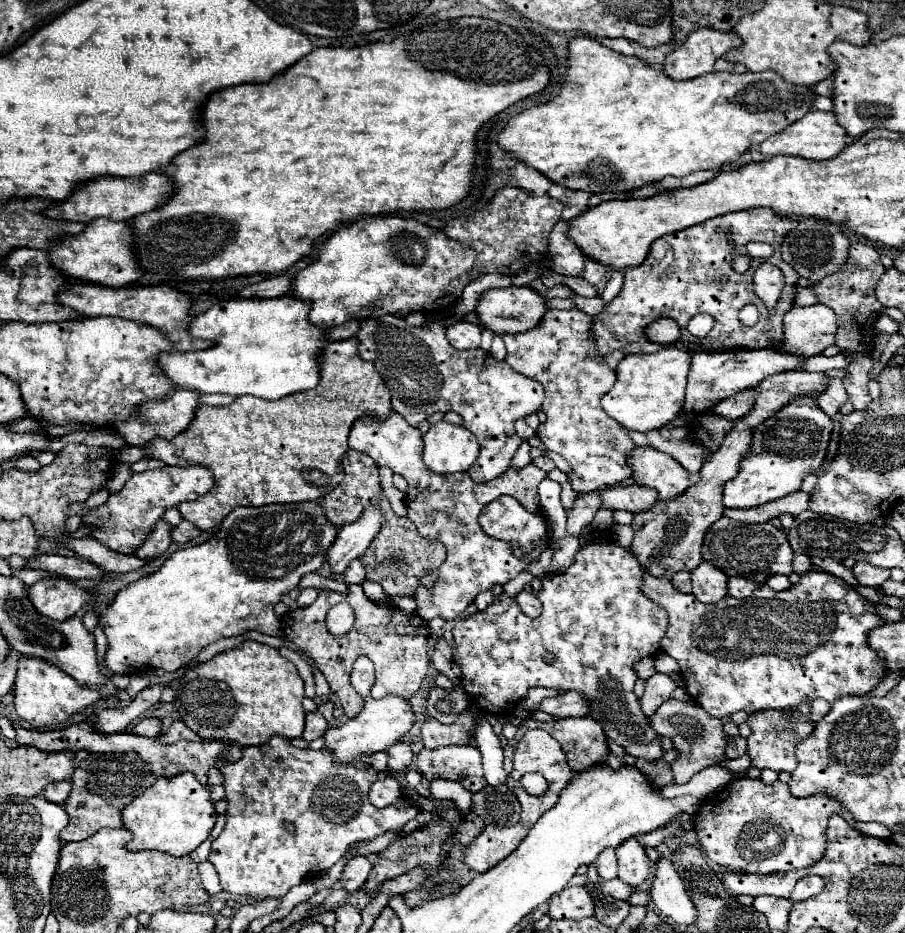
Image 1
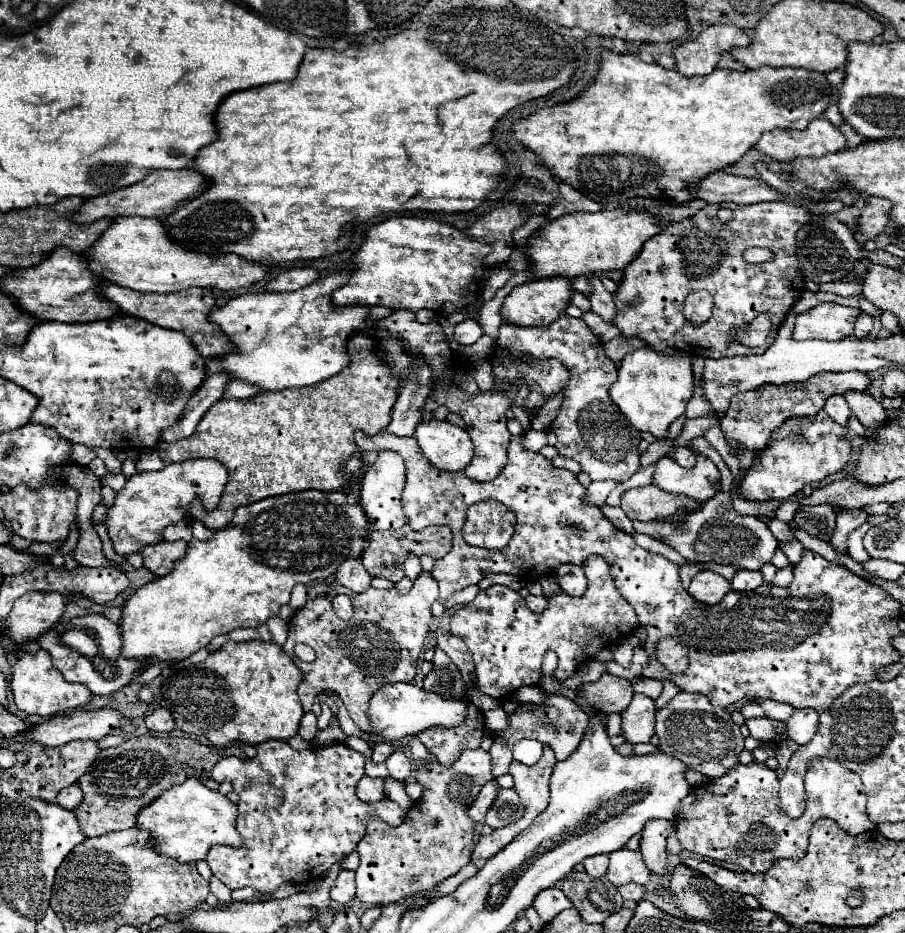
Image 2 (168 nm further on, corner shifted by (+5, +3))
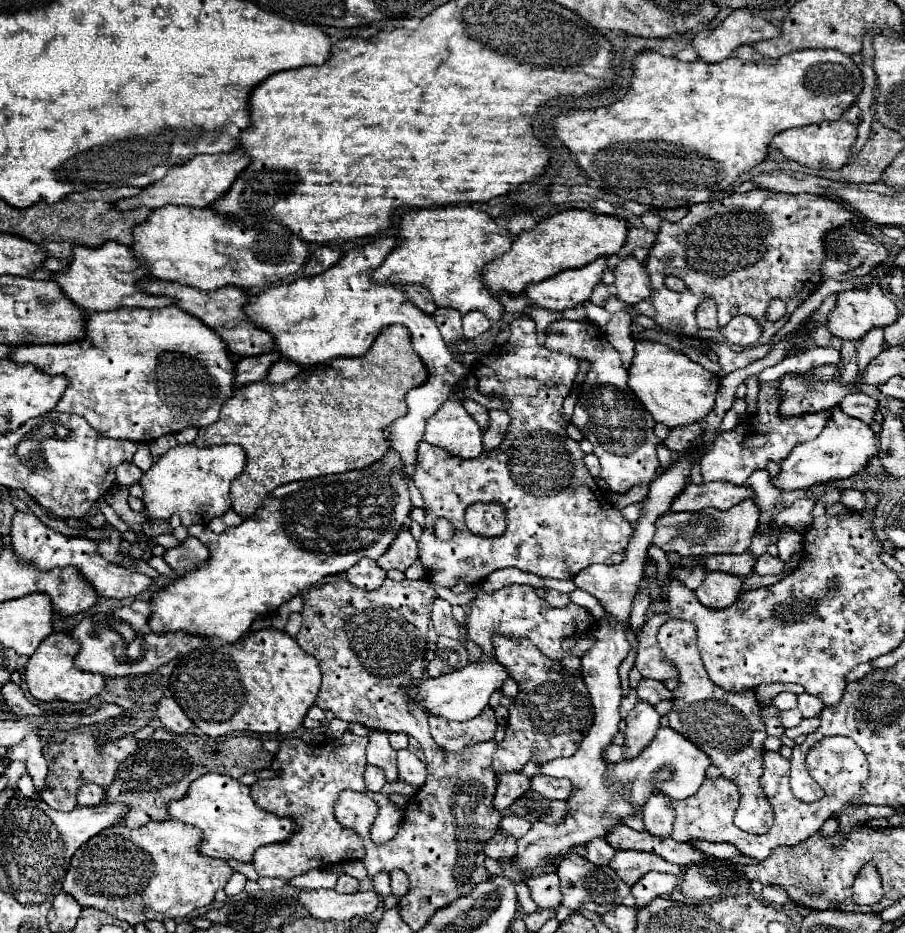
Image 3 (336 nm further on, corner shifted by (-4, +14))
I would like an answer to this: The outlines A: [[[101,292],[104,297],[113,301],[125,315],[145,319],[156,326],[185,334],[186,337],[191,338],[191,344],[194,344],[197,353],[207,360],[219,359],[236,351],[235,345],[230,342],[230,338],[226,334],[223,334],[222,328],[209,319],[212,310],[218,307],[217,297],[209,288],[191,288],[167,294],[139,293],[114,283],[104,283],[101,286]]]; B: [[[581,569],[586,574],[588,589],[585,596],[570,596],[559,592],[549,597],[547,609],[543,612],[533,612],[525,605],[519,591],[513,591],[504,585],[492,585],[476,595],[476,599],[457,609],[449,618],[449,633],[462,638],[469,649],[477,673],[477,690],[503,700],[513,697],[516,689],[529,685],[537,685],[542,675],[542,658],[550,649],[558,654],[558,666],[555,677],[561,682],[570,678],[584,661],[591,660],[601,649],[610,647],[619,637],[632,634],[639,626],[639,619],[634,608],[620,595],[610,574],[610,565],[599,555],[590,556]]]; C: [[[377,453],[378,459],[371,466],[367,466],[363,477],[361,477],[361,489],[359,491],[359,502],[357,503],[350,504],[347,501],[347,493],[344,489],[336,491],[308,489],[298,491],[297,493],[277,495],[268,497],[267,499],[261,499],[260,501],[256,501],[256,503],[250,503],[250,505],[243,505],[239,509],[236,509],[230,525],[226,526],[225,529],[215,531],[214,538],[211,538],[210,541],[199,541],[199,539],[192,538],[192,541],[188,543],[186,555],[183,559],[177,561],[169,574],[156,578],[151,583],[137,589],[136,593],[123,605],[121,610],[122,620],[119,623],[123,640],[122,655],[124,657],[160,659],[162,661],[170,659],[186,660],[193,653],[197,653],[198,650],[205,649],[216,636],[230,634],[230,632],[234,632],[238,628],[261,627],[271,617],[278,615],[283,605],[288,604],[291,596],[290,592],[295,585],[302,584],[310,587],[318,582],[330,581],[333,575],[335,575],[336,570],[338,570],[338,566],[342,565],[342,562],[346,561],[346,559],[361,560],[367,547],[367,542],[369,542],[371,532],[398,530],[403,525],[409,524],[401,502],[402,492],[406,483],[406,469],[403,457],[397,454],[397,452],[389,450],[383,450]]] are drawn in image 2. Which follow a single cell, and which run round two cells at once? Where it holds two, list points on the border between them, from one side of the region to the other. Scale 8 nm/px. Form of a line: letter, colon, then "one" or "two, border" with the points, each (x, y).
A: one
B: one
C: two, border (360, 501), (362, 510), (366, 514), (367, 531), (369, 533)

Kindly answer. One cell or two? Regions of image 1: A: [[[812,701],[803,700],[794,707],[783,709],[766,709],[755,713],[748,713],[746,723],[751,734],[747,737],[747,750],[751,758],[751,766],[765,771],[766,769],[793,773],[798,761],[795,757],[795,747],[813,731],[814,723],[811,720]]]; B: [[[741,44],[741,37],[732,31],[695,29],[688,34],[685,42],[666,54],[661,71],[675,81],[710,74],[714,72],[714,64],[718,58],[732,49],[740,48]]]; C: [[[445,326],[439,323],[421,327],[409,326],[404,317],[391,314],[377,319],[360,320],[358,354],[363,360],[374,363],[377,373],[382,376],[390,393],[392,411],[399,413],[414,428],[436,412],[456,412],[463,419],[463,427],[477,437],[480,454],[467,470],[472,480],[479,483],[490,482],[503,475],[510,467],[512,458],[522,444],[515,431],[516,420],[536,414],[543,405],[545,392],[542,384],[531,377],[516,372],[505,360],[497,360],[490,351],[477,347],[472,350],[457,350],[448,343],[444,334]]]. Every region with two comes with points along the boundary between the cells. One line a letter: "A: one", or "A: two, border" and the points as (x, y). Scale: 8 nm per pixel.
A: one
B: one
C: one

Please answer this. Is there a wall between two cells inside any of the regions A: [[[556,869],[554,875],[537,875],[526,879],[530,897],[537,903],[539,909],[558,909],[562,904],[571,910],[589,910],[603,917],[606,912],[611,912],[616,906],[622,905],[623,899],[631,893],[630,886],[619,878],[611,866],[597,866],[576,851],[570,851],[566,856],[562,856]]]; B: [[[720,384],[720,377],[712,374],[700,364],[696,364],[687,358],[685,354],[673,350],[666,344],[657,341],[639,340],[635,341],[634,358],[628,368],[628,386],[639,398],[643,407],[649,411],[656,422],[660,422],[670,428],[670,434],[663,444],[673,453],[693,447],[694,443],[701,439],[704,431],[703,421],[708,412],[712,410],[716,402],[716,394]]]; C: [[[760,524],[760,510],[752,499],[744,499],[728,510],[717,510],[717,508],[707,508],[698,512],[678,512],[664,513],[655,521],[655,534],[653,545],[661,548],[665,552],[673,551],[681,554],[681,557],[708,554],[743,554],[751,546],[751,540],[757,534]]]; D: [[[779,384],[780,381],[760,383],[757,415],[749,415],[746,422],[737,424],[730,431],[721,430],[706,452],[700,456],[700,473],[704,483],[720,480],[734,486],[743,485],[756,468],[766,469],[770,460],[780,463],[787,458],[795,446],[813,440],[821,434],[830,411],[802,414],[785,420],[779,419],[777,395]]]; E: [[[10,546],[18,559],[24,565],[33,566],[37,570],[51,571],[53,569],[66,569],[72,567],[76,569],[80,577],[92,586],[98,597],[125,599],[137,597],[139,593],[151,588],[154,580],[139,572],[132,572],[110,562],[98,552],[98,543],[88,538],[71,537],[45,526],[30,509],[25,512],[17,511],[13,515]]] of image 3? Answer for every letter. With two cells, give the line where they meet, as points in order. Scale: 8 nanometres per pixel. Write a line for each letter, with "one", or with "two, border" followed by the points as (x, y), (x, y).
A: two, border (555, 873), (560, 881), (562, 903)
B: two, border (702, 422), (692, 421), (689, 424), (678, 425), (670, 429)
C: one
D: one
E: one

